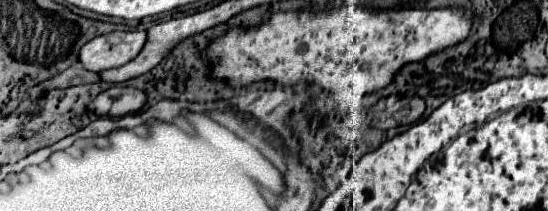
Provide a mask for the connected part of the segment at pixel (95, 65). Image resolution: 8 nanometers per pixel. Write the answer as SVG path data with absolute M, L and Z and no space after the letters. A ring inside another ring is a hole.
M111 32L93 38L87 42L81 52L79 60L91 72L103 72L115 66L123 66L133 60L145 46L147 32Z

